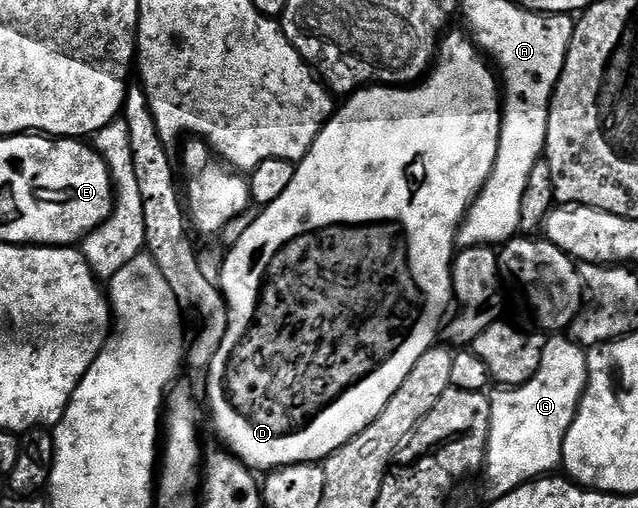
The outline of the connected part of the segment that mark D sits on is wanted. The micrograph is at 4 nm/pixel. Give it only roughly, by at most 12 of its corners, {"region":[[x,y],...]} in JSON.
{"region":[[451,32],[221,264],[213,428],[324,462],[438,343],[497,164]]}

